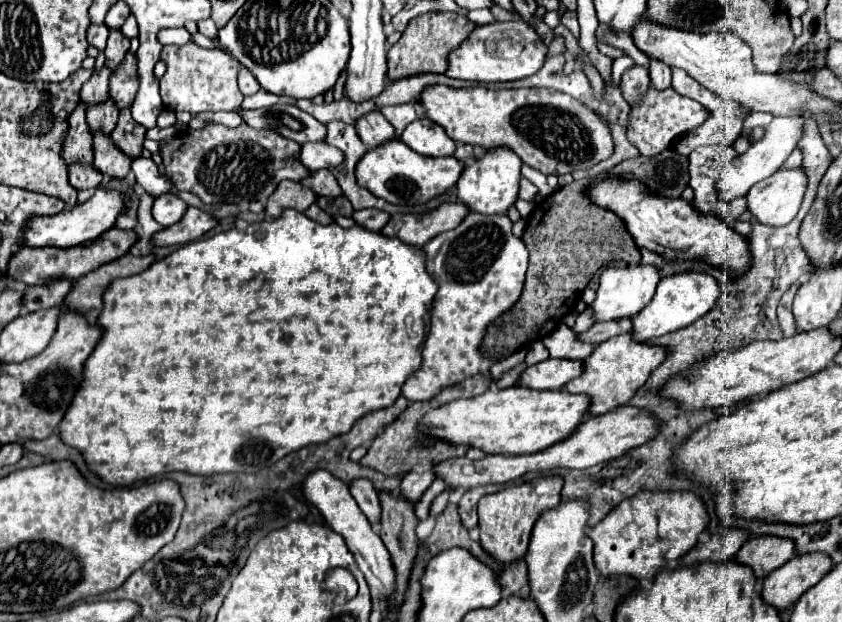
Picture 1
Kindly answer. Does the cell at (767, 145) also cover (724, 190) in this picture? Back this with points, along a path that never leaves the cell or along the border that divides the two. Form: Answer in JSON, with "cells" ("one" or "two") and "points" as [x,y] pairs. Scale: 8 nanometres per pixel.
{"cells":"one","points":[[736,180],[724,189]]}

